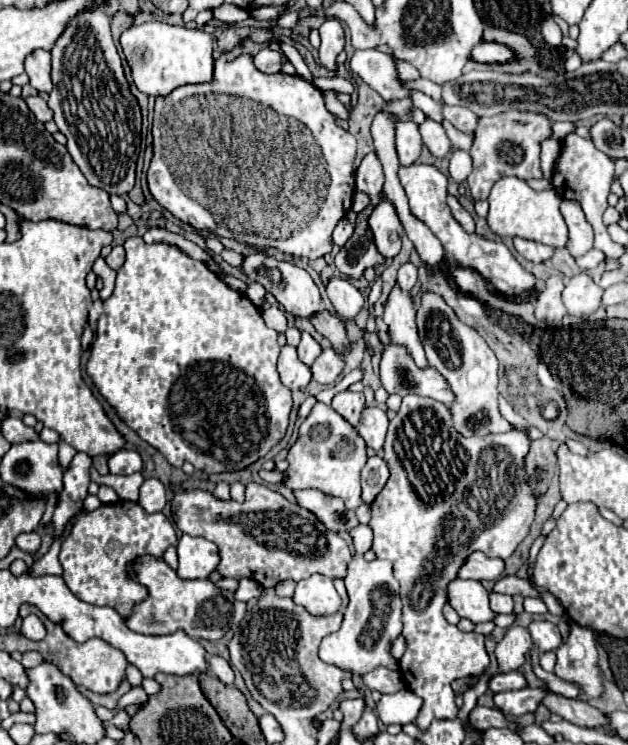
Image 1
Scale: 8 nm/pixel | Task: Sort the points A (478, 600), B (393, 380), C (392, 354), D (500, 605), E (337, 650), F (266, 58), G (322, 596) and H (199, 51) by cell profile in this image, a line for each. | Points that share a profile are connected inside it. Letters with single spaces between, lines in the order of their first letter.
A
B C
D
E
F
G
H

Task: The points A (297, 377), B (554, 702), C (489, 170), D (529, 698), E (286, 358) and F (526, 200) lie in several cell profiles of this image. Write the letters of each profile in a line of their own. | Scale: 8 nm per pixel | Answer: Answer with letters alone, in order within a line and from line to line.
A E
B
C
D
F

